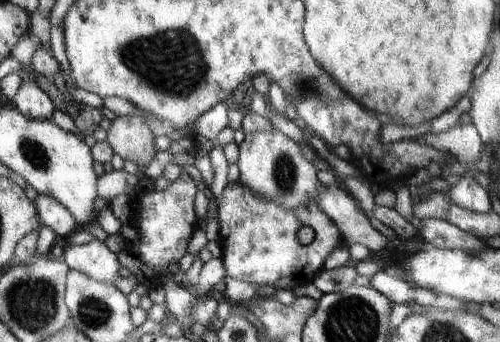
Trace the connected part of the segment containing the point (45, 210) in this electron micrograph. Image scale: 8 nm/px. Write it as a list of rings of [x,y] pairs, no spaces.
[[[44,195],[38,196],[36,209],[41,224],[54,230],[57,238],[66,241],[78,229],[75,219],[60,202]]]

